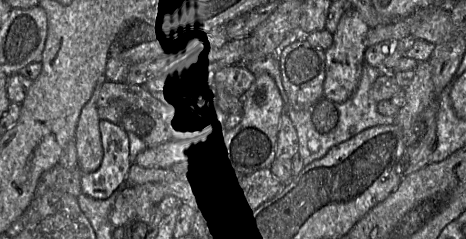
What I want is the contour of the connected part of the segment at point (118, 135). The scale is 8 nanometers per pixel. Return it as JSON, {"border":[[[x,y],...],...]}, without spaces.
{"border":[[[100,120],[99,127],[104,157],[96,171],[81,175],[81,189],[92,198],[107,199],[126,184],[133,162],[128,132],[107,120]]]}

